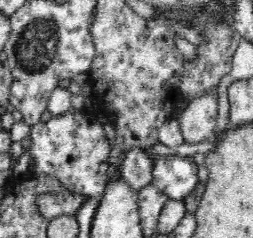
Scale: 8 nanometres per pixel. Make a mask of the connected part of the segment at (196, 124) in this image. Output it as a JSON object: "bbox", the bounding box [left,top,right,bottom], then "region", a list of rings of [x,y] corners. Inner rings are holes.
{"bbox":[176,93,217,144],"region":[[[205,93],[188,100],[183,112],[176,116],[180,122],[183,142],[197,144],[214,135],[217,122],[217,93]]]}

